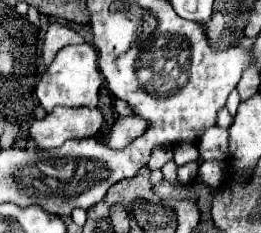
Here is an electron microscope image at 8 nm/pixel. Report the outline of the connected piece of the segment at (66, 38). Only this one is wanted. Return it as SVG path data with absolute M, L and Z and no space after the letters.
M52 22L48 32L46 32L46 40L44 40L44 54L42 54L44 64L50 66L54 56L56 56L56 52L62 50L64 46L82 44L82 42L84 42L84 38L76 30L68 28L68 26L60 24L60 22Z

